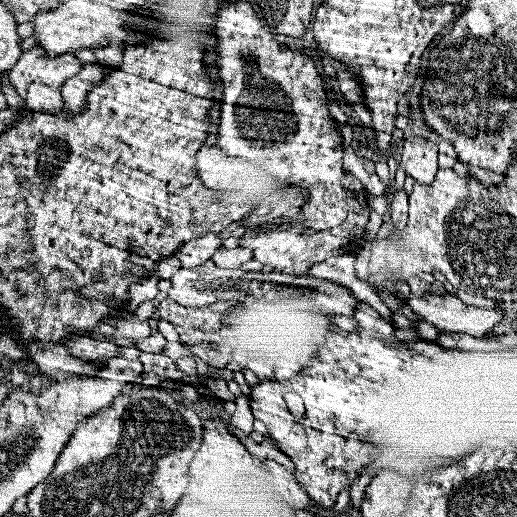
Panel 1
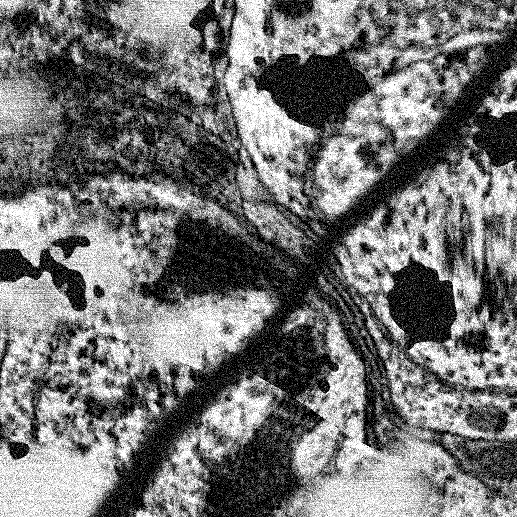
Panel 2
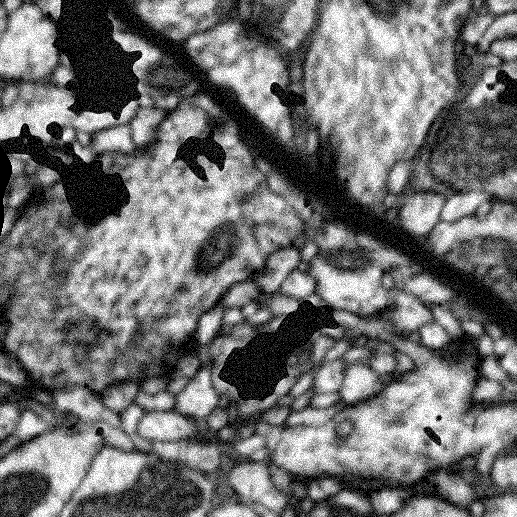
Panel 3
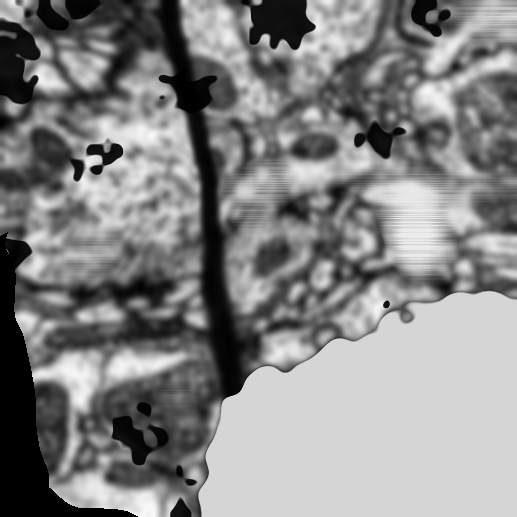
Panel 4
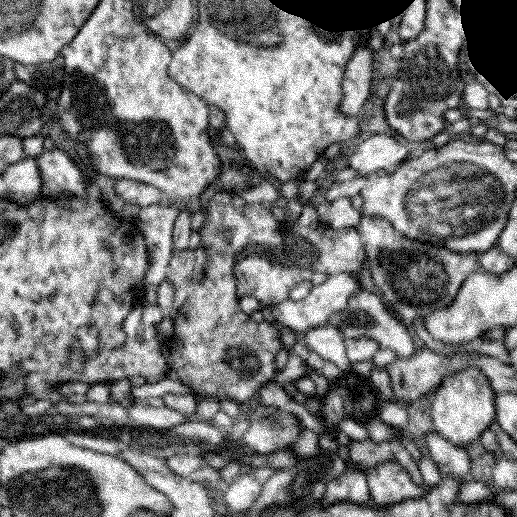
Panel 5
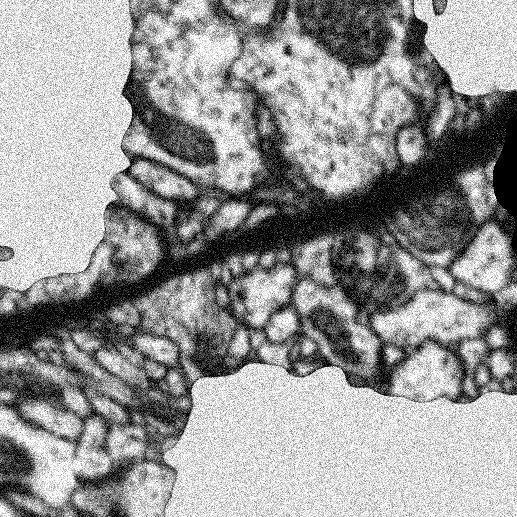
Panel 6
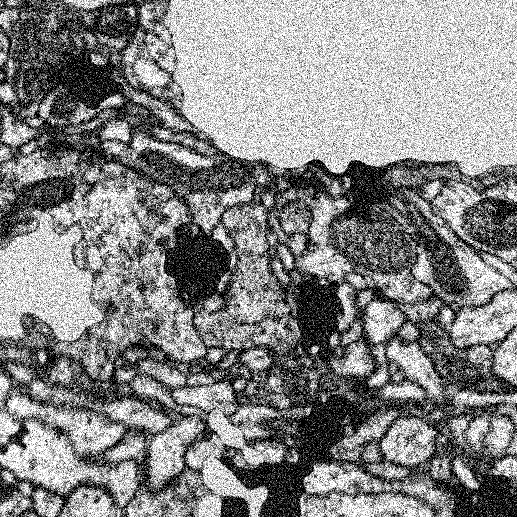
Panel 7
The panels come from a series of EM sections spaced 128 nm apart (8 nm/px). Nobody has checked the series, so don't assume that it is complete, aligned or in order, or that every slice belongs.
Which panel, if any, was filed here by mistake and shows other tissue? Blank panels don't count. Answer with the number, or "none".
2

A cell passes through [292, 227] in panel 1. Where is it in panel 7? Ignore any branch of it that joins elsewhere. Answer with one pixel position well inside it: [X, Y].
[365, 240]

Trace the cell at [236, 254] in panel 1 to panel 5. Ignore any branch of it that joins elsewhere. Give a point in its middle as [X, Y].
[165, 297]

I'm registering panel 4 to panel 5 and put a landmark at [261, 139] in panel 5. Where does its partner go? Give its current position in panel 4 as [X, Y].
[294, 69]

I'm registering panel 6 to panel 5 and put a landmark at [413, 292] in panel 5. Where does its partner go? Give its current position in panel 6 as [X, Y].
[377, 290]

